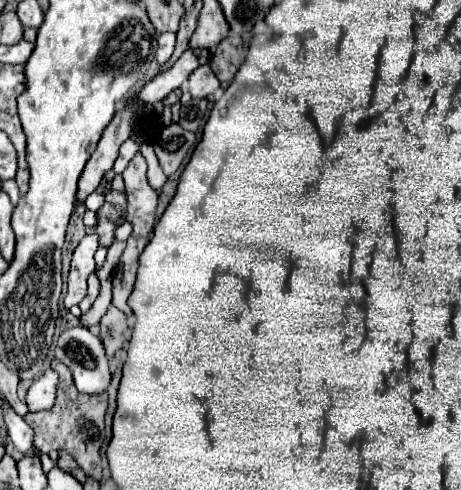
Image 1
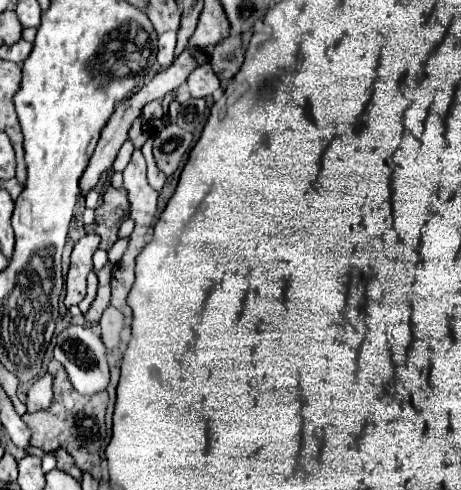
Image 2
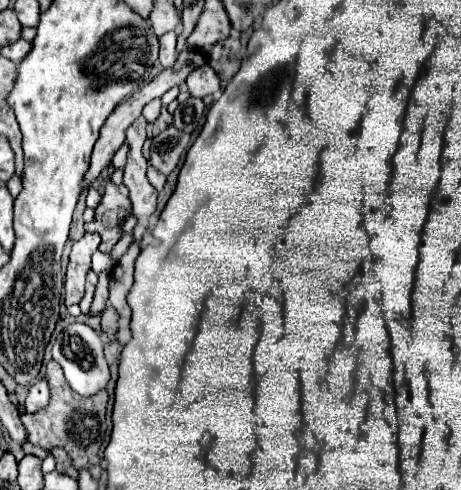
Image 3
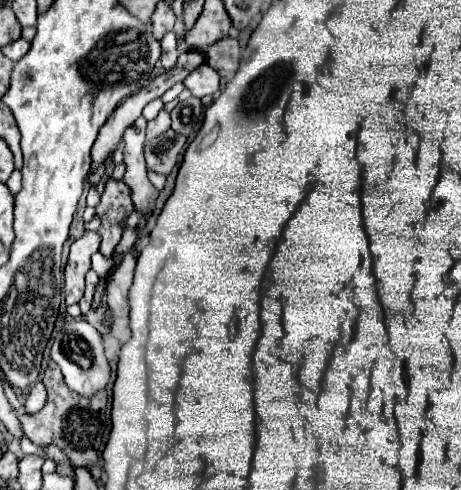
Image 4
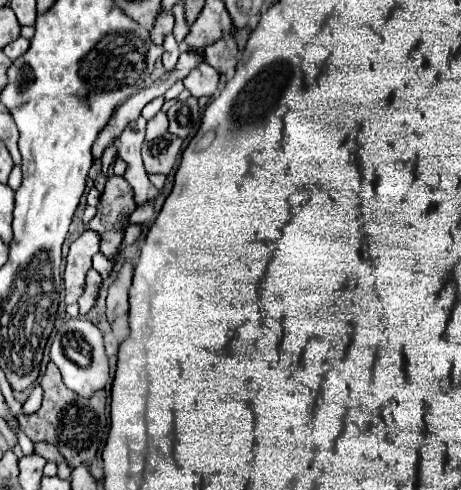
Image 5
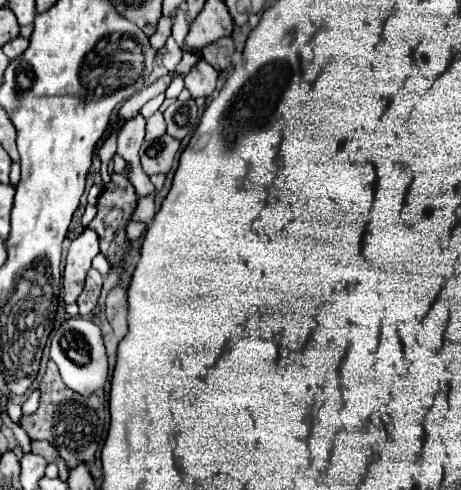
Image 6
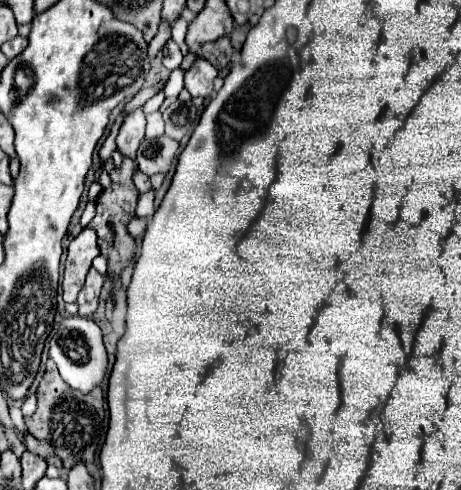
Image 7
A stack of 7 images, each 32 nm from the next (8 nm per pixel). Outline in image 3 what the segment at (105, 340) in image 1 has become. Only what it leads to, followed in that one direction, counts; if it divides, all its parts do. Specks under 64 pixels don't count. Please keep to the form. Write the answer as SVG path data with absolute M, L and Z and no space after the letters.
M107 307L101 316L101 327L107 336L107 340L112 342L116 339L116 331L119 326L119 316L112 307Z

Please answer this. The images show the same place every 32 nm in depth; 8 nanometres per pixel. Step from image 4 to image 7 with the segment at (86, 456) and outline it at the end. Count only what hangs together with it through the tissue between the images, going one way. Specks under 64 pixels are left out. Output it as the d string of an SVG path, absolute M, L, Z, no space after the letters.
M52 360L46 362L46 372L40 380L40 386L36 390L38 394L38 410L24 418L26 430L36 440L46 440L54 446L56 456L62 460L64 468L70 470L78 462L84 462L92 472L96 470L96 452L104 444L106 428L108 428L108 416L104 410L104 394L102 388L92 390L88 396L82 392L74 392L60 380L58 368Z

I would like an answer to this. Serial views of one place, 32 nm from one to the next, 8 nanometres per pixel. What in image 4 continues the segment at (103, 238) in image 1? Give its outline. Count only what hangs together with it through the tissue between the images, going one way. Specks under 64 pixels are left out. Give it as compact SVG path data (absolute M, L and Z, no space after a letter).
M108 180L102 200L96 208L96 216L86 224L86 230L94 230L102 236L100 252L104 256L114 254L114 246L120 242L124 232L124 220L134 212L128 186L124 182Z

